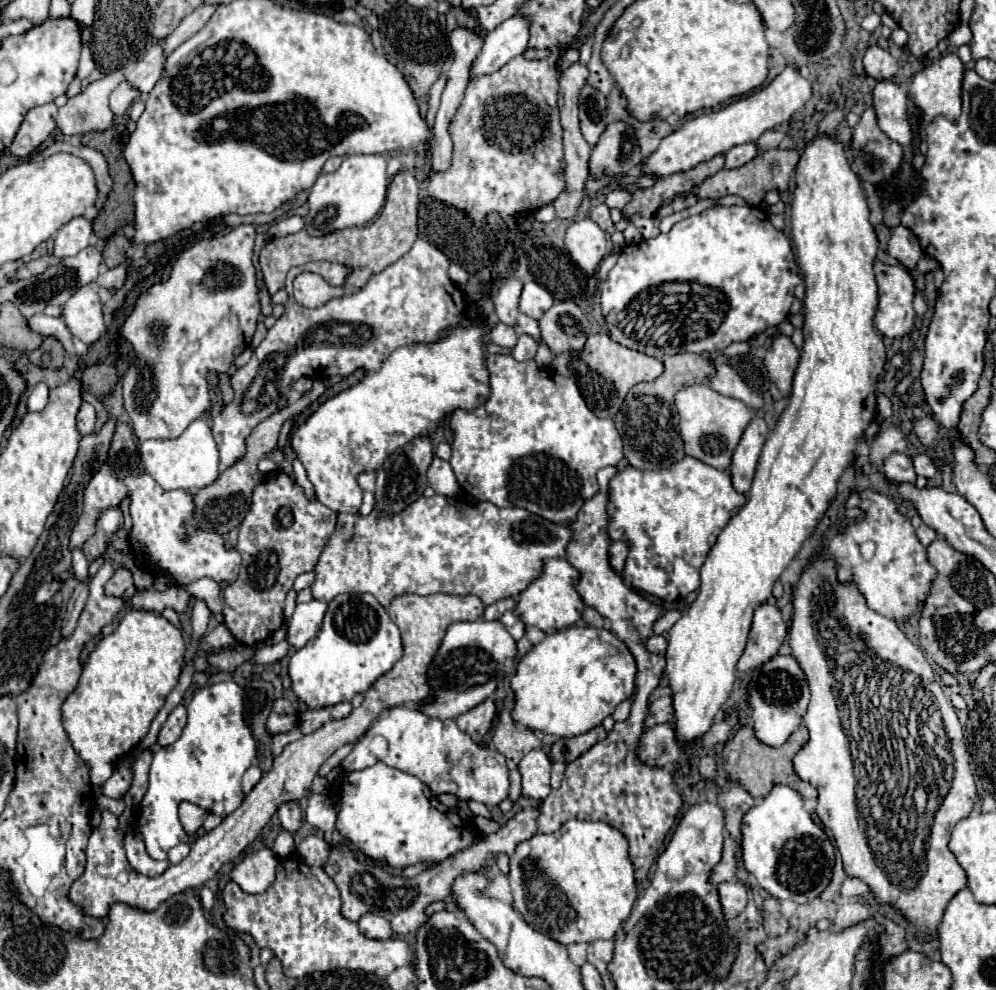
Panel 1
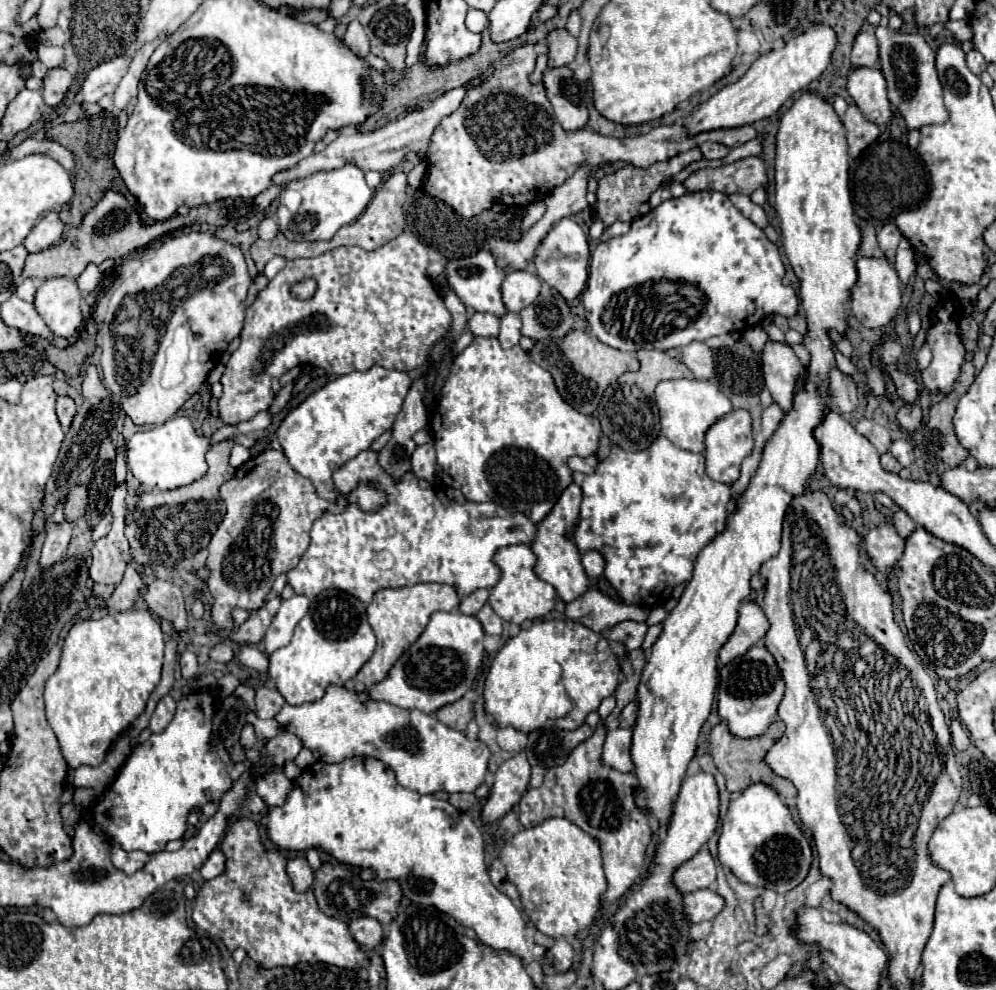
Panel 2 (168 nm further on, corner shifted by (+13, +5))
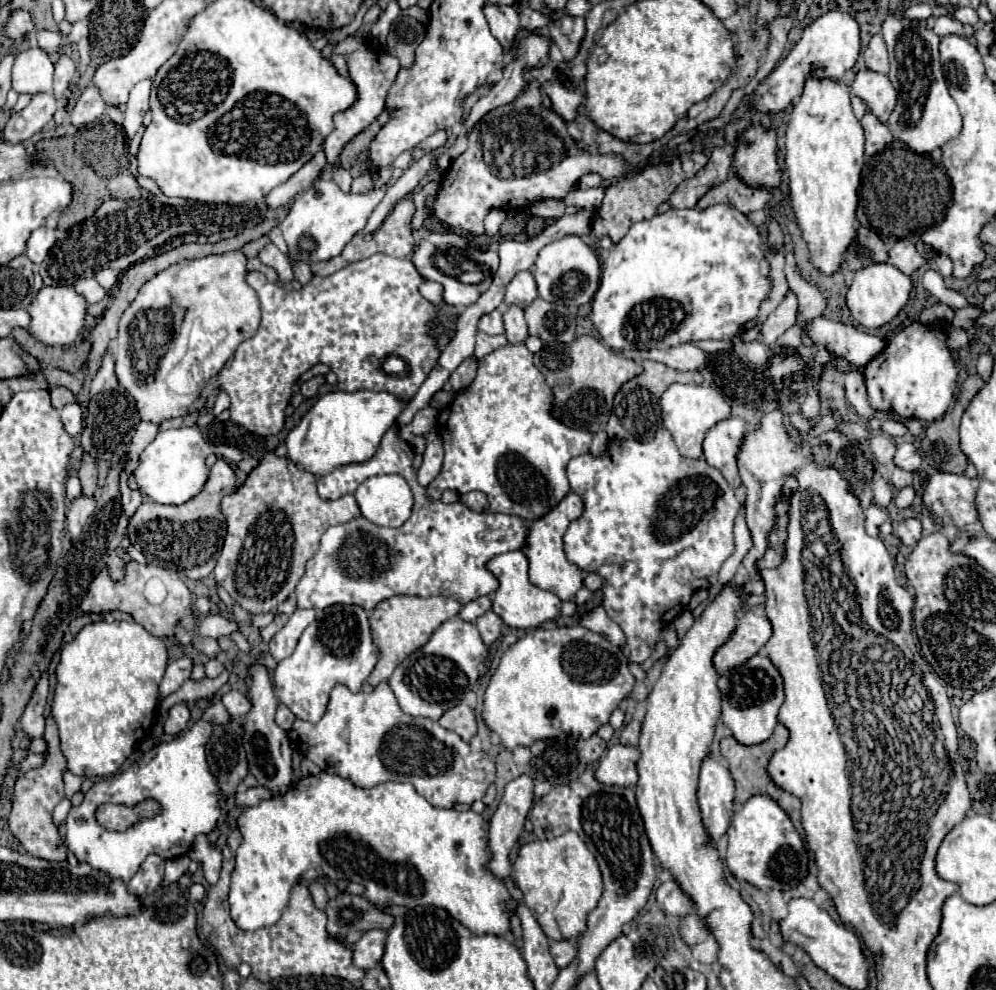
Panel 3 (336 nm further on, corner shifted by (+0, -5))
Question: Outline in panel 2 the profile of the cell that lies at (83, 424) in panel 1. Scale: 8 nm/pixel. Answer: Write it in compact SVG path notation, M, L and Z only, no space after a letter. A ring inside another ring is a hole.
M58 397L56 413L58 413L58 419L62 423L62 429L68 431L70 423L72 423L72 419L76 415L76 403L72 401L72 397Z

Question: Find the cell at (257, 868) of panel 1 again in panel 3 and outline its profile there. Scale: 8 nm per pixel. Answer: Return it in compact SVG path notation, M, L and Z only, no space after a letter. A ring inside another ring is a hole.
M199 834L195 837L195 843L193 843L191 851L189 851L189 857L203 865L205 879L209 881L209 885L215 885L217 877L219 877L219 869L221 869L221 851L215 849L207 841L207 835Z

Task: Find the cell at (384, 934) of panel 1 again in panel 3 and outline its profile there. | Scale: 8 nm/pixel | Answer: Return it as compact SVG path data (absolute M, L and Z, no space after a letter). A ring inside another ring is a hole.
M371 929L369 933L363 933L363 937L353 945L353 965L363 971L373 969L381 961L385 937L387 933L381 929Z

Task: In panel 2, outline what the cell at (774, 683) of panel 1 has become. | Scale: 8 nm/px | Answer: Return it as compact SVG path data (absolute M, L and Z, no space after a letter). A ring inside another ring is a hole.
M756 645L744 655L736 657L732 663L720 667L718 715L728 723L728 729L736 737L760 737L776 719L778 705L784 699L784 689L786 683L772 653L764 645Z

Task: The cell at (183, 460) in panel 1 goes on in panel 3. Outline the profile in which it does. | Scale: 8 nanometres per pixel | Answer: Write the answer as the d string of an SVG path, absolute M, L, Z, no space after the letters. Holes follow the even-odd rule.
M195 425L159 431L159 435L139 455L137 467L133 471L135 483L155 503L181 505L193 499L203 489L209 475L209 469L205 465L205 457L209 453L211 447Z

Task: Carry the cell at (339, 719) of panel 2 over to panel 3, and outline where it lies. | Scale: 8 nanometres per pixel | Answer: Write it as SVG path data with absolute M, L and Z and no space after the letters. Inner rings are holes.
M385 681L371 693L351 693L345 685L337 685L329 695L323 719L315 725L297 719L289 739L299 753L327 773L337 773L363 789L385 781L413 783L417 793L439 809L483 799L495 779L495 763L487 753L471 753L457 733L443 729L433 719L403 713Z

